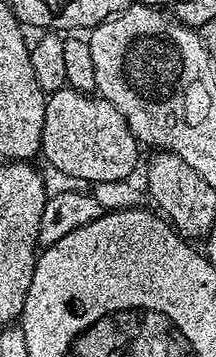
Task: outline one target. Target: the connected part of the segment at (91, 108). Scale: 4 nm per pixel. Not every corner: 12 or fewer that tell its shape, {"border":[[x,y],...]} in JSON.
{"border":[[48,93],[44,163],[90,186],[134,175],[139,141],[100,95]]}

